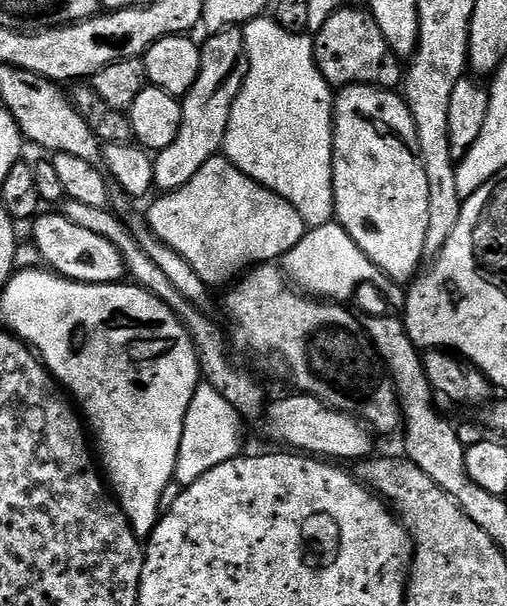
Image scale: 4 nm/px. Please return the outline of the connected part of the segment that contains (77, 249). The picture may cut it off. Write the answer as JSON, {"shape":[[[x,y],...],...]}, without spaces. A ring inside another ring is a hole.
{"shape":[[[54,211],[47,217],[39,216],[33,222],[32,228],[32,244],[38,249],[41,260],[58,276],[83,285],[112,285],[127,276],[126,262],[115,245],[108,243],[108,239],[96,235],[93,231],[76,227],[76,223],[63,217],[61,212]]]}

